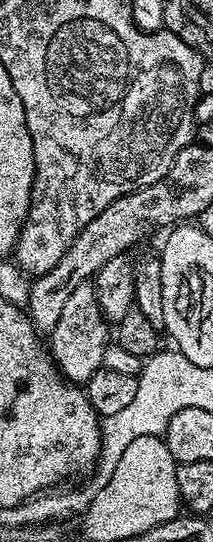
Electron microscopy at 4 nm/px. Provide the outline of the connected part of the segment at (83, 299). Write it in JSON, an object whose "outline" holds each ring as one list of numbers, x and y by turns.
{"outline":[[94,284,79,285,77,291,69,295,65,308,61,310,61,319,57,319,57,327,53,327,49,334,51,360,66,380,86,383,98,369,103,368,103,355,109,344,107,325,109,321,99,303,99,294]]}

